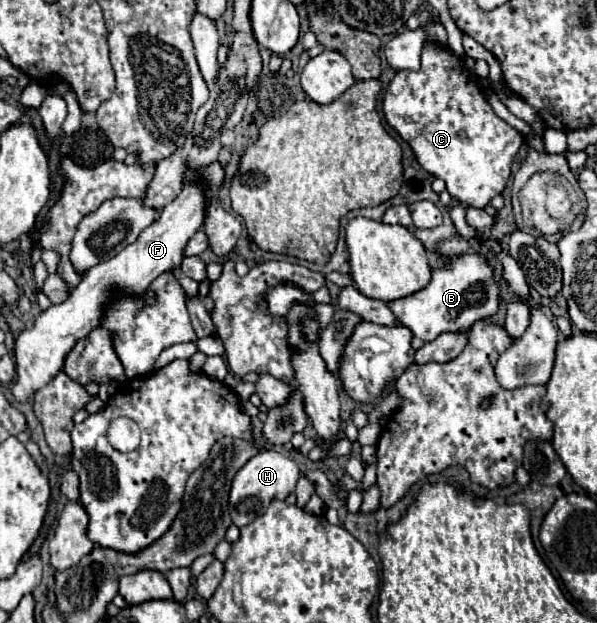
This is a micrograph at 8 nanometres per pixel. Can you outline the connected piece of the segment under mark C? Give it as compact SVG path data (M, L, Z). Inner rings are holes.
M429 39L423 45L421 69L397 71L389 81L383 95L383 113L387 123L399 133L399 137L409 143L419 165L433 177L443 179L449 195L467 207L483 209L495 195L499 195L505 189L511 177L511 165L521 145L525 143L519 131L515 131L511 125L507 125L503 119L495 115L493 107L483 95L477 77L471 71L467 71L463 59L447 47L437 45Z

